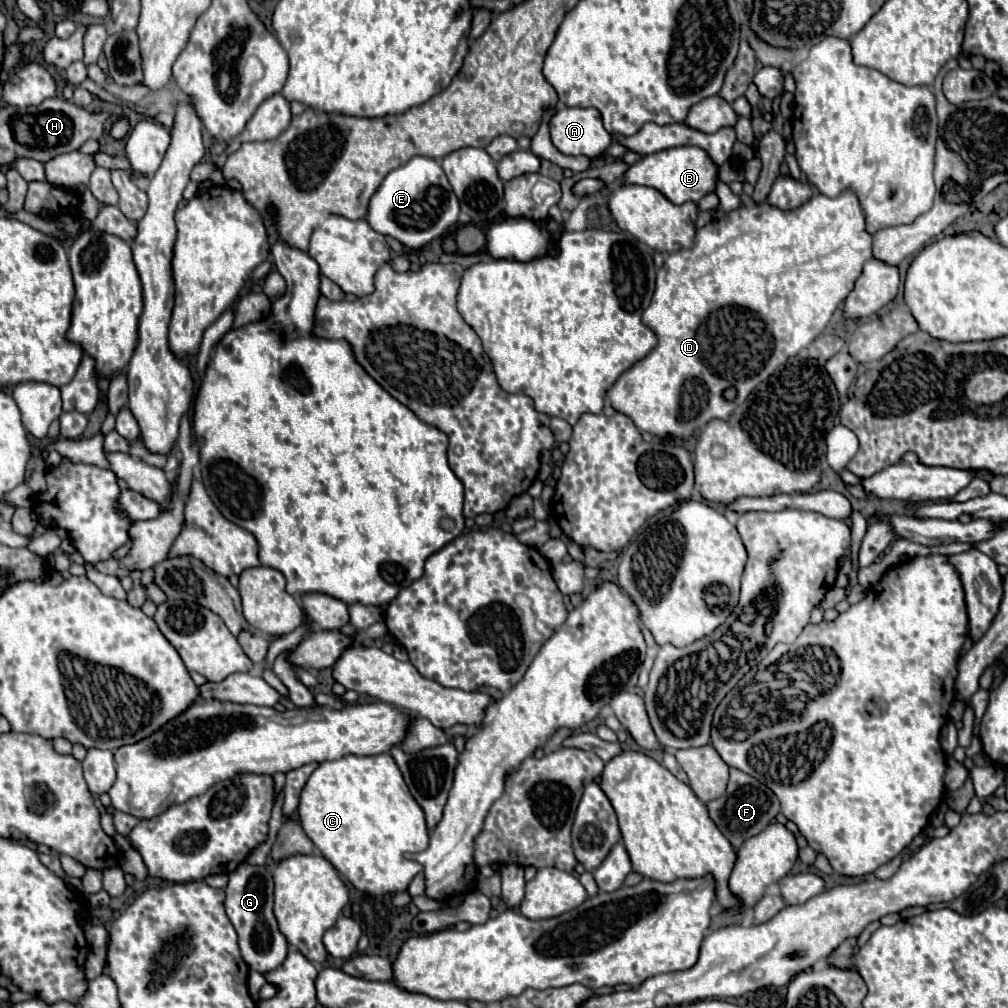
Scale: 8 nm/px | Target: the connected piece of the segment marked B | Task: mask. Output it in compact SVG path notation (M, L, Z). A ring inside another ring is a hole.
M673 147L673 149L645 155L643 161L629 167L623 181L659 189L669 201L673 201L675 205L681 205L687 201L697 203L701 197L715 193L717 177L719 177L719 167L713 165L713 161L709 161L709 153L697 147Z

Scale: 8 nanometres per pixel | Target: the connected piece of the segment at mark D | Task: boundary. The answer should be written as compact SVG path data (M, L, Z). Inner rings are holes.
M845 189L837 197L825 197L821 193L813 195L799 209L791 209L791 211L781 211L769 203L761 203L761 205L749 203L749 205L741 205L739 209L729 211L725 215L719 215L717 219L709 221L703 229L697 231L693 247L665 255L665 263L657 271L657 283L655 283L655 293L653 293L651 305L643 313L643 323L647 327L651 327L657 335L657 347L651 349L639 363L633 363L615 381L615 385L609 389L607 397L611 399L613 407L619 413L625 413L633 419L633 423L639 427L639 431L649 431L659 437L679 435L679 437L689 439L693 429L703 427L711 419L727 421L731 411L737 405L741 405L761 381L765 381L779 365L783 365L789 357L795 357L801 349L805 349L815 337L819 337L825 331L833 311L853 291L853 285L855 285L857 277L861 275L863 263L867 259L871 259L871 255L873 255L873 235L867 231L865 213L861 209L861 203L857 201L857 195L851 189Z

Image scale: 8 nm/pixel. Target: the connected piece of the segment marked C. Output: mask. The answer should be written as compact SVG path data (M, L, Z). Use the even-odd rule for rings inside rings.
M379 753L371 757L345 755L335 761L323 761L311 773L309 781L303 787L301 803L299 803L299 821L307 833L307 837L315 843L315 847L323 853L331 865L351 881L351 885L359 891L385 895L385 893L401 893L407 891L409 881L417 873L421 873L421 865L413 859L407 859L407 853L423 851L429 845L429 831L425 825L425 811L411 797L397 763L389 753Z

